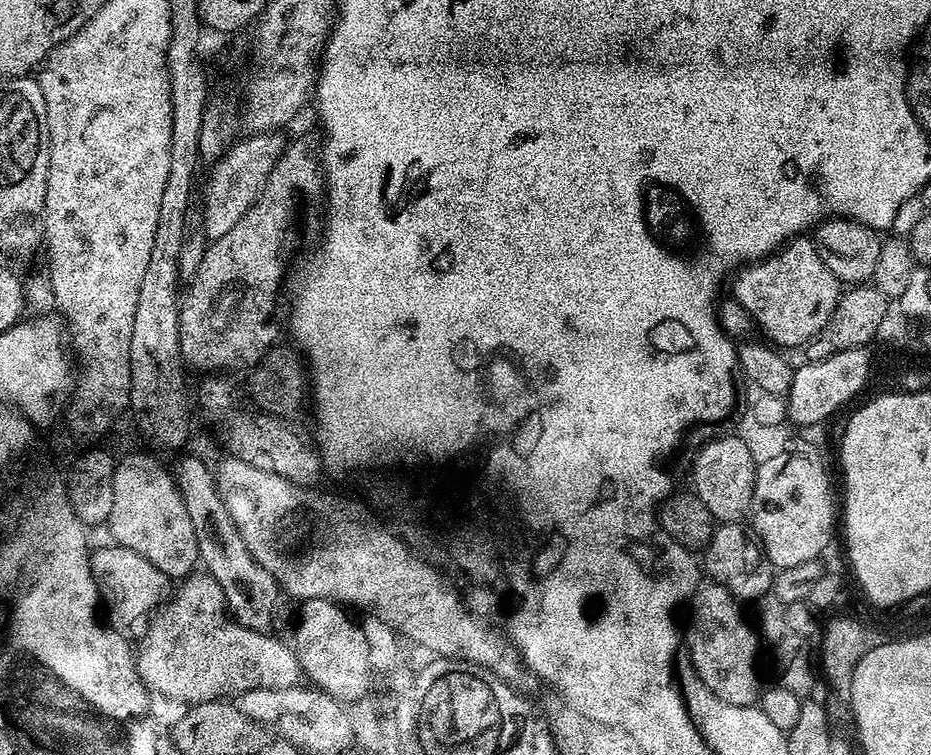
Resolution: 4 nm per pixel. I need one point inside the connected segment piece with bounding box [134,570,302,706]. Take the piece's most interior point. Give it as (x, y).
(193, 651)

